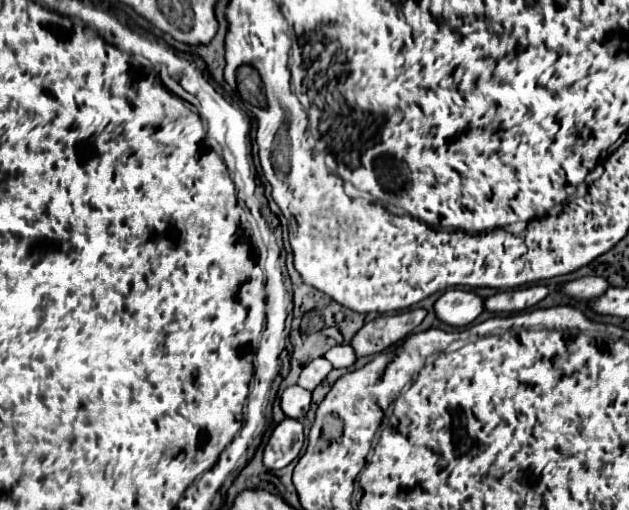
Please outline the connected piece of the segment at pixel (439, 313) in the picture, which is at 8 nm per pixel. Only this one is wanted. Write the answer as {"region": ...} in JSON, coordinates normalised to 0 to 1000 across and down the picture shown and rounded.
{"region":[[[714,567],[688,598],[692,622],[714,641],[739,641],[768,614],[768,586],[752,571]]]}

